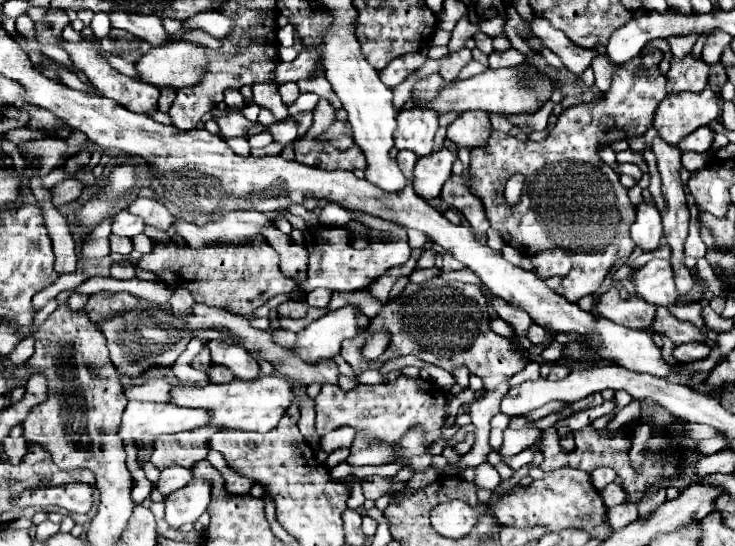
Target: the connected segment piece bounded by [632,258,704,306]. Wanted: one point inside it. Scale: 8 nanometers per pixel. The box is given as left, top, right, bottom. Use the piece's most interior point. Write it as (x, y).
(655, 282)

